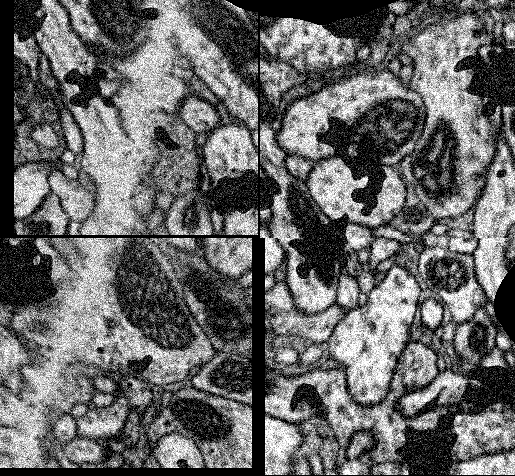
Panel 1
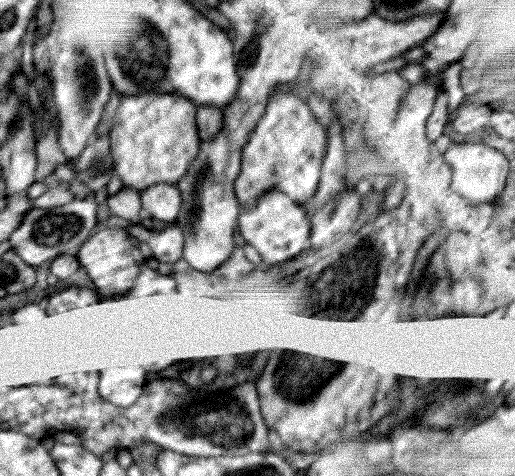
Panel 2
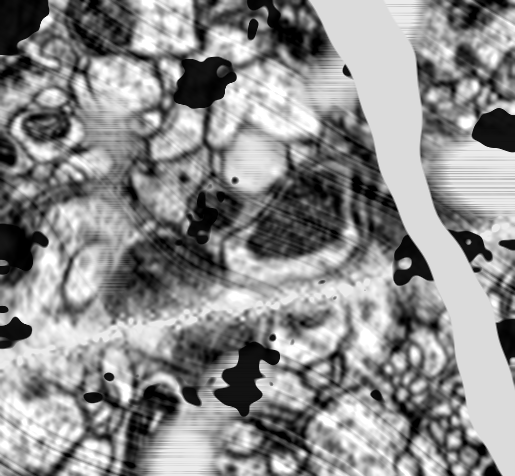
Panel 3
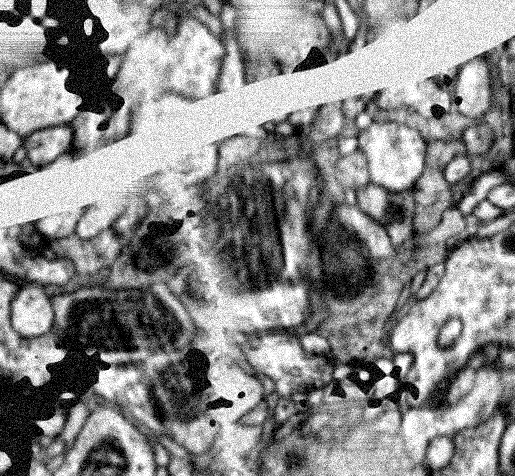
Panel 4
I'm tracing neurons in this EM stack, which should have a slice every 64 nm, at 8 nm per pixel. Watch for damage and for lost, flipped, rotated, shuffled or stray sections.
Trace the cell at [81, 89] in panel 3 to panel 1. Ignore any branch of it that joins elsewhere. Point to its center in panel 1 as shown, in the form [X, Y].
[382, 248]

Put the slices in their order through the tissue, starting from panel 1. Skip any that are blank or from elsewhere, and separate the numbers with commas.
1, 2, 4, 3

